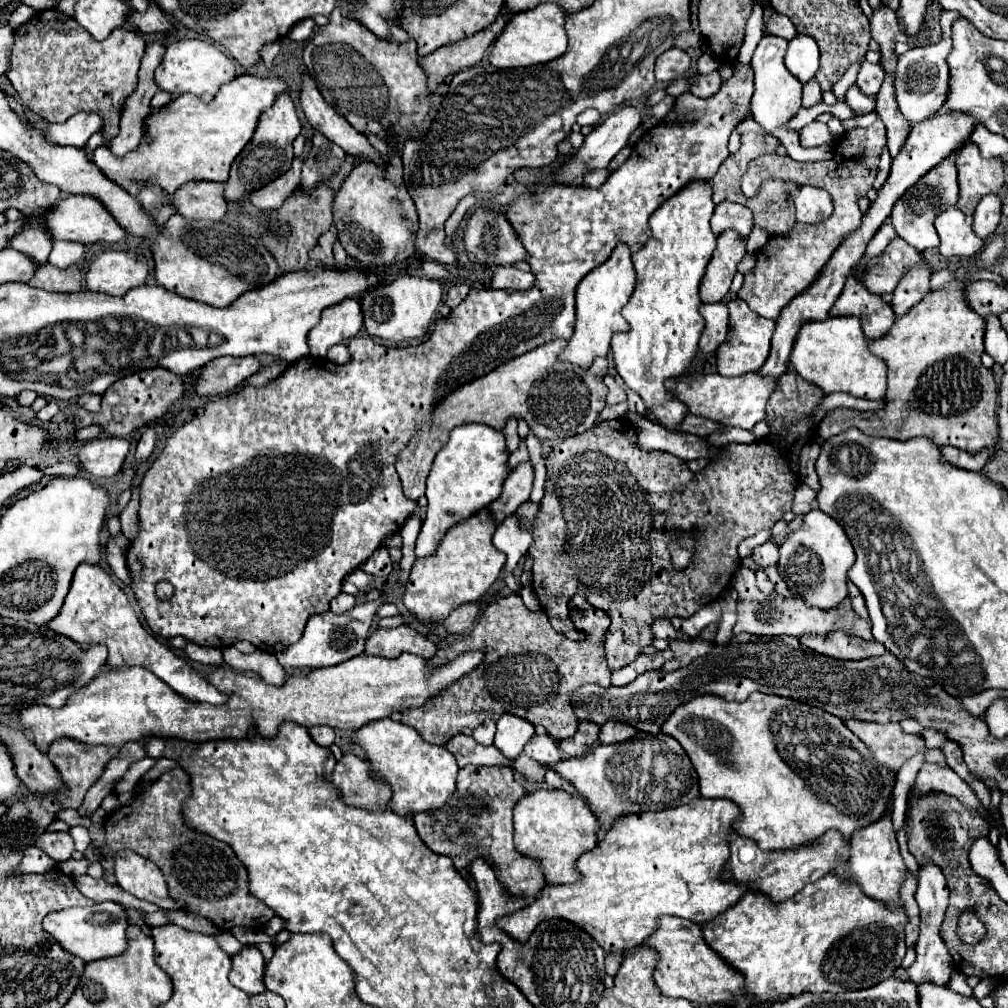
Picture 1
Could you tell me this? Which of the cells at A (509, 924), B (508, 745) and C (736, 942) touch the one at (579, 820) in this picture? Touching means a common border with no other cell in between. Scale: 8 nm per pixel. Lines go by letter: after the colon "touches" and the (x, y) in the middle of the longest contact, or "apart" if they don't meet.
A: touches (576, 868)
B: apart
C: apart

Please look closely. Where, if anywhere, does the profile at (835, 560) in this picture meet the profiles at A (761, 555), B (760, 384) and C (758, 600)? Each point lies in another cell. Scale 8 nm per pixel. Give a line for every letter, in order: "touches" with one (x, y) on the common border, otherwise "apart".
A: touches (779, 555)
B: apart
C: touches (818, 606)

